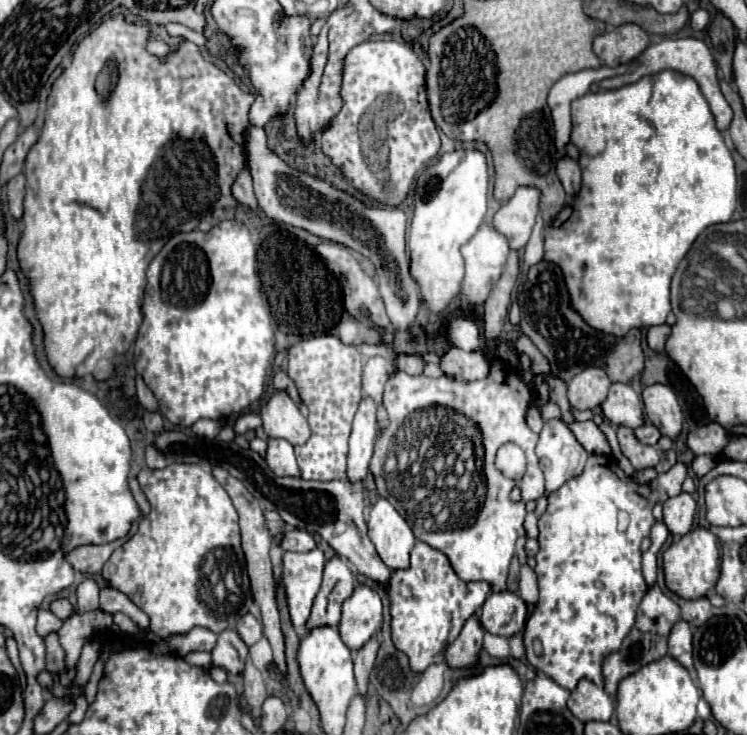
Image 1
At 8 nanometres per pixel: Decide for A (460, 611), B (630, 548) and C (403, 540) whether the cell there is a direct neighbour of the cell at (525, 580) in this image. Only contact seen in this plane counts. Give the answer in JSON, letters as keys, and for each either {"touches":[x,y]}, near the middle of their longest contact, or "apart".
{"A":"apart","B":{"touches":[538,586]},"C":"apart"}

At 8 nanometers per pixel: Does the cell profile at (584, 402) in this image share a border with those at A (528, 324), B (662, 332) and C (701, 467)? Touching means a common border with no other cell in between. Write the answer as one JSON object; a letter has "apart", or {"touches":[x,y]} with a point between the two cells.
{"A":{"touches":[594,366]},"B":"apart","C":"apart"}

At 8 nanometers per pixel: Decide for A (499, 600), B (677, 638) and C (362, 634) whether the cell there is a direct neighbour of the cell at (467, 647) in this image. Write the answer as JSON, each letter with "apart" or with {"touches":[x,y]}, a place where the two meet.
{"A":{"touches":[481,623]},"B":"apart","C":"apart"}

